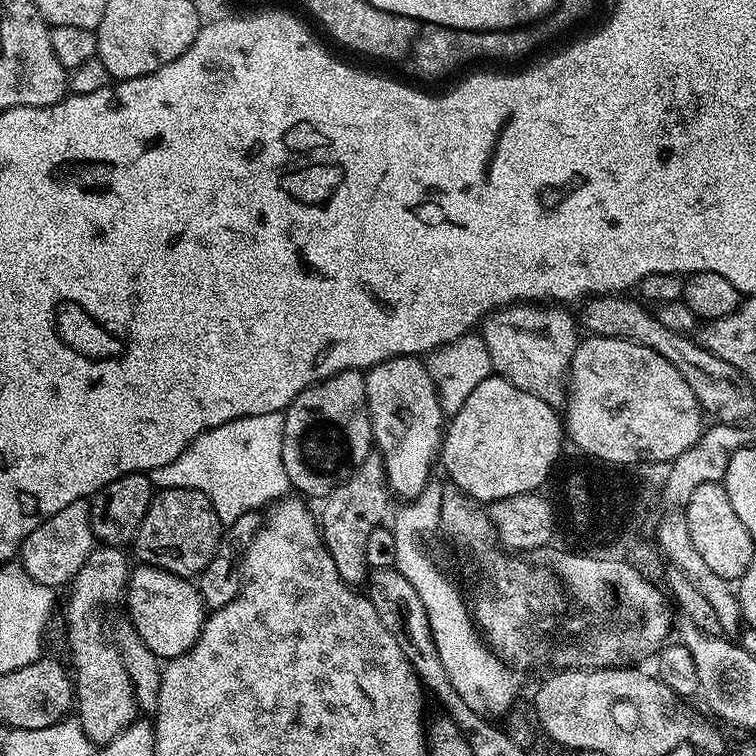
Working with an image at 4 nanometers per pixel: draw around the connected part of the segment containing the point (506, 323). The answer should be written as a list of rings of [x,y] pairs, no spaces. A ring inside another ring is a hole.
[[[521,302],[496,309],[482,324],[482,339],[486,350],[490,350],[490,362],[495,375],[506,378],[511,384],[518,386],[518,390],[526,390],[526,394],[534,394],[534,398],[542,398],[542,402],[557,410],[565,407],[568,398],[568,367],[572,364],[572,355],[578,343],[578,320],[568,312],[571,311],[560,306]]]

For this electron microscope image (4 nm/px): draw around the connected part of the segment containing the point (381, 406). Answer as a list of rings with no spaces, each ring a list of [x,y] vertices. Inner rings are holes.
[[[395,356],[382,361],[364,372],[366,402],[372,419],[372,438],[375,451],[384,459],[388,486],[393,493],[405,496],[405,501],[415,500],[433,475],[432,463],[437,463],[442,452],[446,433],[446,413],[440,404],[440,395],[428,373],[428,365],[419,356]]]

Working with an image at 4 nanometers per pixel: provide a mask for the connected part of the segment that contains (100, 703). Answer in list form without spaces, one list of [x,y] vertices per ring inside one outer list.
[[[93,547],[90,558],[72,581],[72,593],[68,596],[68,644],[72,650],[74,692],[78,697],[74,708],[77,713],[80,711],[80,725],[93,746],[103,746],[118,738],[118,734],[125,732],[138,716],[136,687],[124,665],[121,649],[112,648],[100,621],[100,603],[125,595],[130,563],[124,554],[119,548]]]

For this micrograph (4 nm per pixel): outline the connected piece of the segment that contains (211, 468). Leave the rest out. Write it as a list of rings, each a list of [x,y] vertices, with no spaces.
[[[284,412],[274,414],[254,414],[243,416],[237,420],[226,422],[222,426],[208,428],[174,462],[166,466],[158,466],[152,473],[152,487],[162,488],[189,488],[198,490],[210,498],[210,506],[214,506],[214,514],[218,514],[221,525],[227,526],[238,522],[242,514],[260,512],[276,503],[277,500],[289,495],[290,485],[286,466],[282,466],[282,438],[284,437]]]

